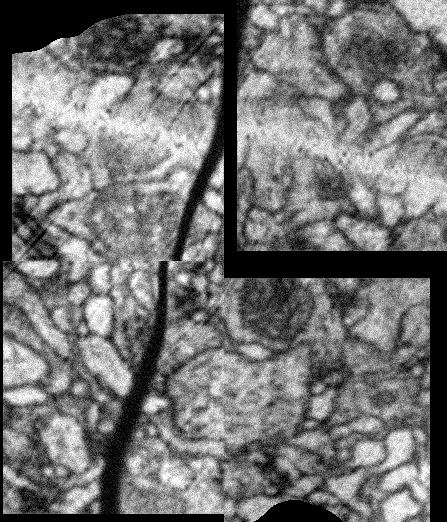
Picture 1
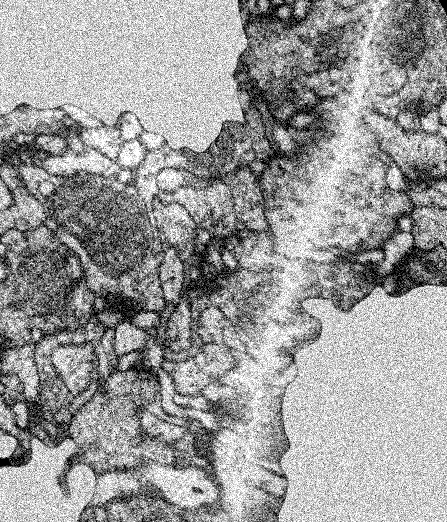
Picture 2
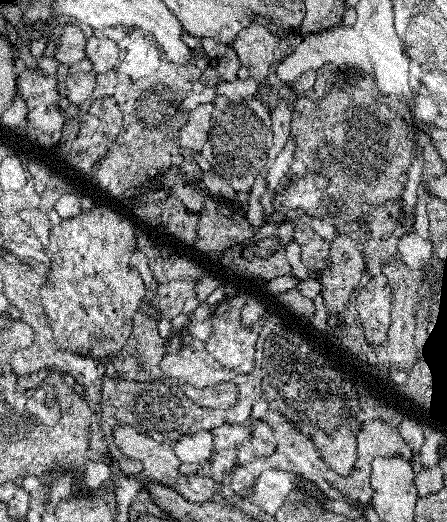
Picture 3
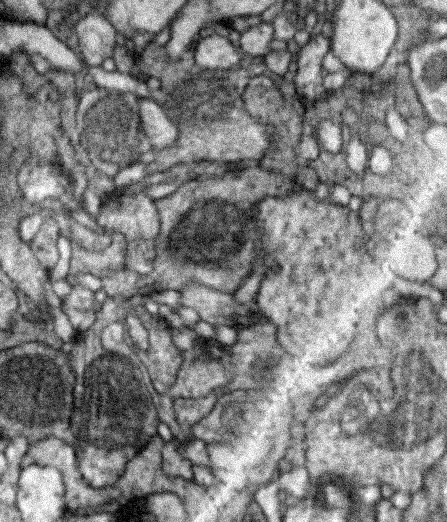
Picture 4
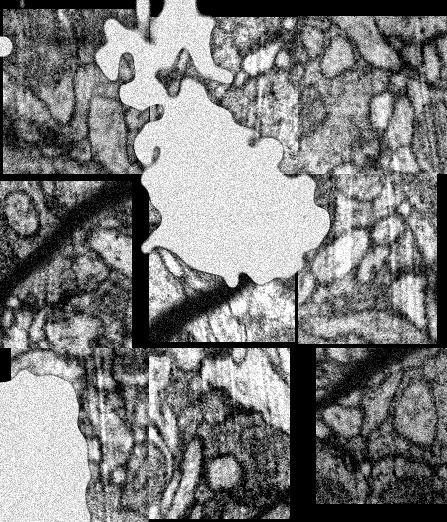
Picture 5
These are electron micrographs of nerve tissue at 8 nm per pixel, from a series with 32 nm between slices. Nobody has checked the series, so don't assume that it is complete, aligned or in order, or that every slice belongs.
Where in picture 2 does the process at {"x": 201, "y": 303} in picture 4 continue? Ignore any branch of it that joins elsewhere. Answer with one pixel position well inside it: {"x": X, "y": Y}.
{"x": 253, "y": 251}

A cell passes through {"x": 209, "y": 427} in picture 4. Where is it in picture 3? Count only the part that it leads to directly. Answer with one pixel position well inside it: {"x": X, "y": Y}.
{"x": 162, "y": 412}

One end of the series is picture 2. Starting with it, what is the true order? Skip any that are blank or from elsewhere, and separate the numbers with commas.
2, 5, 1, 3, 4

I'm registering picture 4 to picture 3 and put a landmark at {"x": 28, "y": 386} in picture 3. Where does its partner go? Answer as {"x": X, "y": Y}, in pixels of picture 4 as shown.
{"x": 378, "y": 386}

